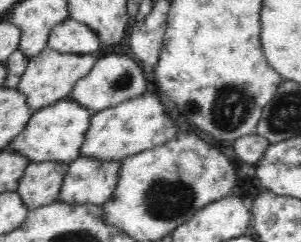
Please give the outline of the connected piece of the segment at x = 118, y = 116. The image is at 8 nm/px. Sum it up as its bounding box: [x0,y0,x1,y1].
[80,91,176,162]

